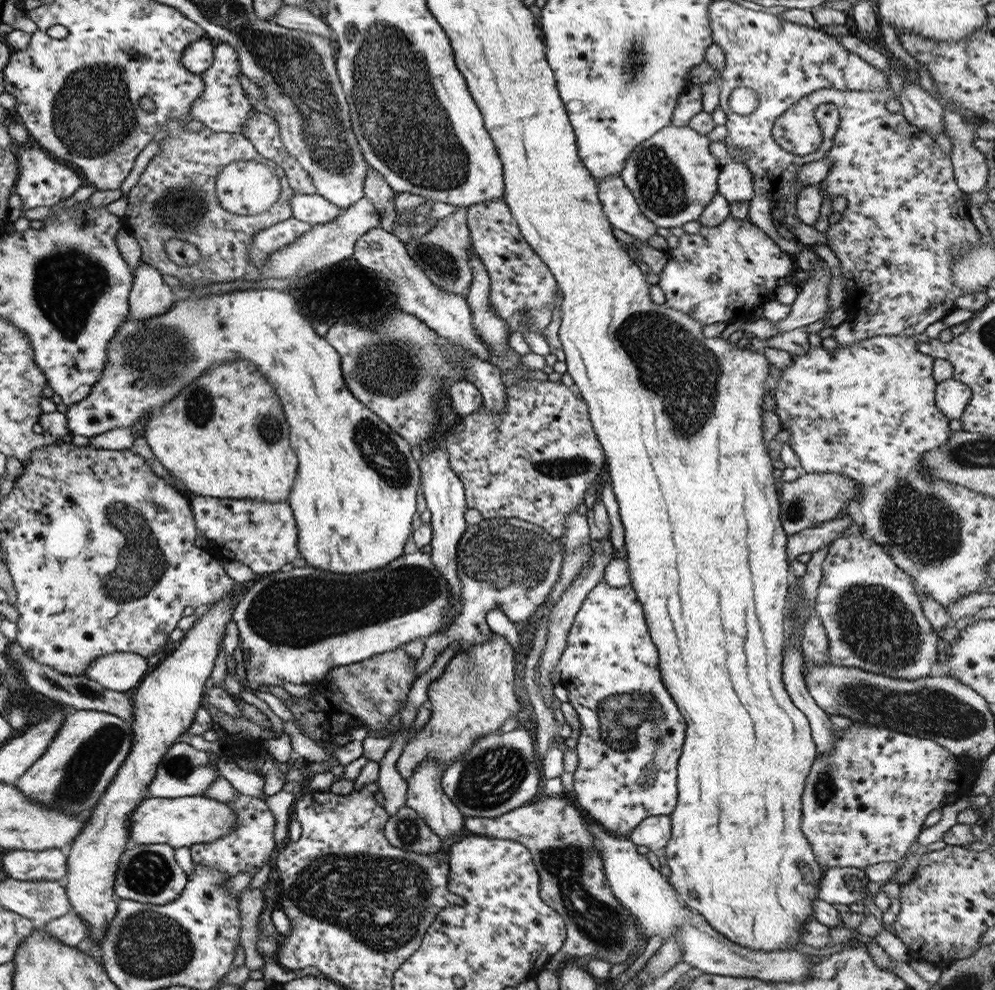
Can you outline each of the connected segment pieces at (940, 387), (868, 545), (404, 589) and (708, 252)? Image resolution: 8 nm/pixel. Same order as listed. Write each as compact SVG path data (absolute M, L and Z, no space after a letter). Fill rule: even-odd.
M948 378L937 382L934 392L934 405L950 420L961 416L970 399L970 388L962 382Z
M859 534L839 536L828 546L821 574L813 614L822 622L827 635L829 664L899 680L917 680L928 676L931 666L937 664L938 636L922 613L919 596L914 593L910 578L894 564L882 546Z
M421 551L411 554L403 553L384 567L368 570L365 573L359 574L359 576L357 576L357 574L337 574L307 566L293 567L293 569L287 572L277 571L256 577L254 582L247 585L245 592L240 596L231 613L231 620L235 621L237 632L239 632L239 644L237 647L239 650L246 649L248 652L247 662L244 664L242 658L241 668L238 666L237 670L234 670L231 675L227 673L227 675L225 675L225 681L223 681L221 685L217 685L217 687L222 688L231 696L232 694L239 694L239 692L242 691L256 693L262 685L270 687L278 686L280 688L285 688L285 683L311 685L317 680L321 681L327 676L329 670L333 670L333 668L337 668L337 666L351 665L375 656L375 654L383 654L395 650L397 647L404 647L416 638L425 639L433 636L433 634L437 634L439 629L447 627L444 614L449 603L446 580L431 562L430 555L422 553Z
M728 216L720 223L721 224L717 224L717 226L713 227L701 227L699 228L699 232L697 232L697 234L684 233L680 238L678 238L677 248L666 249L664 253L668 257L669 262L666 262L663 269L661 269L661 273L659 273L658 276L658 281L656 282L656 285L659 286L659 288L663 291L664 306L671 308L672 310L677 310L678 312L685 314L685 316L688 318L693 318L693 320L696 320L696 322L700 322L702 326L707 324L715 324L715 322L731 323L736 320L740 320L742 322L747 320L757 307L761 307L774 299L774 290L777 286L778 278L785 277L790 280L794 280L796 275L793 268L794 257L787 254L784 250L781 250L779 246L775 246L775 244L769 240L769 236L765 236L765 232L761 232L757 226L751 224L751 221L747 219L736 219L732 216ZM710 276L717 276L717 281L711 283L711 281L709 281Z

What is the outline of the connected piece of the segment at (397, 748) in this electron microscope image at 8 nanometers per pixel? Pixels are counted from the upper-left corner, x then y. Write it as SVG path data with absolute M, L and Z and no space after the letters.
M410 724L407 729L403 729L403 731L393 739L391 746L381 761L378 762L379 770L376 784L383 797L383 810L388 815L395 814L397 810L405 804L406 784L395 770L395 763L397 757L401 754L405 736L411 726L412 724Z

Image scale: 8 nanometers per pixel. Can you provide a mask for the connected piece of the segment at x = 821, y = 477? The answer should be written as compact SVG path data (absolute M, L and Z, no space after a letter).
M805 473L790 482L779 486L779 518L786 535L792 535L809 528L812 524L822 523L835 518L856 494L860 494L862 486L852 478L841 473Z

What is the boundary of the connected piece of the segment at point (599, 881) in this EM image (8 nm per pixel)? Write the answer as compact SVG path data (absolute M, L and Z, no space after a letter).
M552 796L529 802L495 818L464 817L462 825L465 833L520 842L529 851L537 869L540 899L561 916L566 929L561 948L544 964L543 971L557 970L563 961L579 956L594 956L617 965L623 964L630 954L642 953L646 940L641 935L638 920L613 896L603 872L602 858L594 845L594 836L589 832L586 817L577 807L567 804L561 796Z

